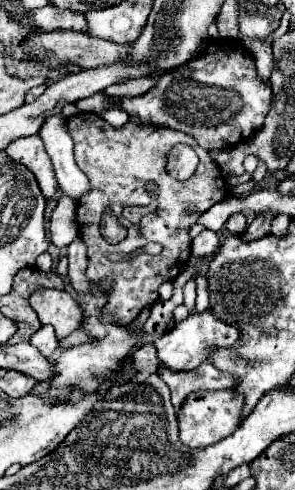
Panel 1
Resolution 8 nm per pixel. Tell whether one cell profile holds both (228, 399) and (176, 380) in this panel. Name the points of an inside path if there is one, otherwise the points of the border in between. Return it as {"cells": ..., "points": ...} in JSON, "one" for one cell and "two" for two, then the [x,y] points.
{"cells":"two","points":[[177,414],[182,410],[186,397],[194,394],[194,391],[219,391],[235,388]]}

